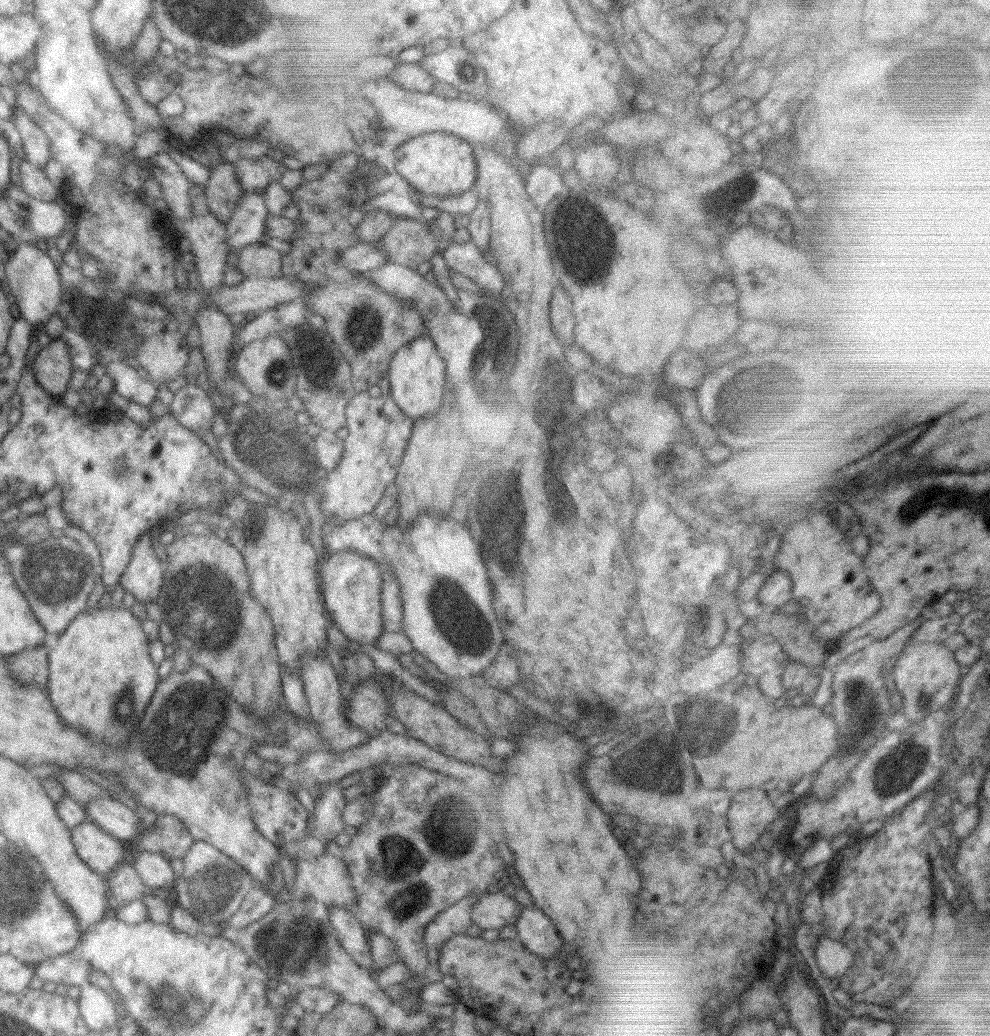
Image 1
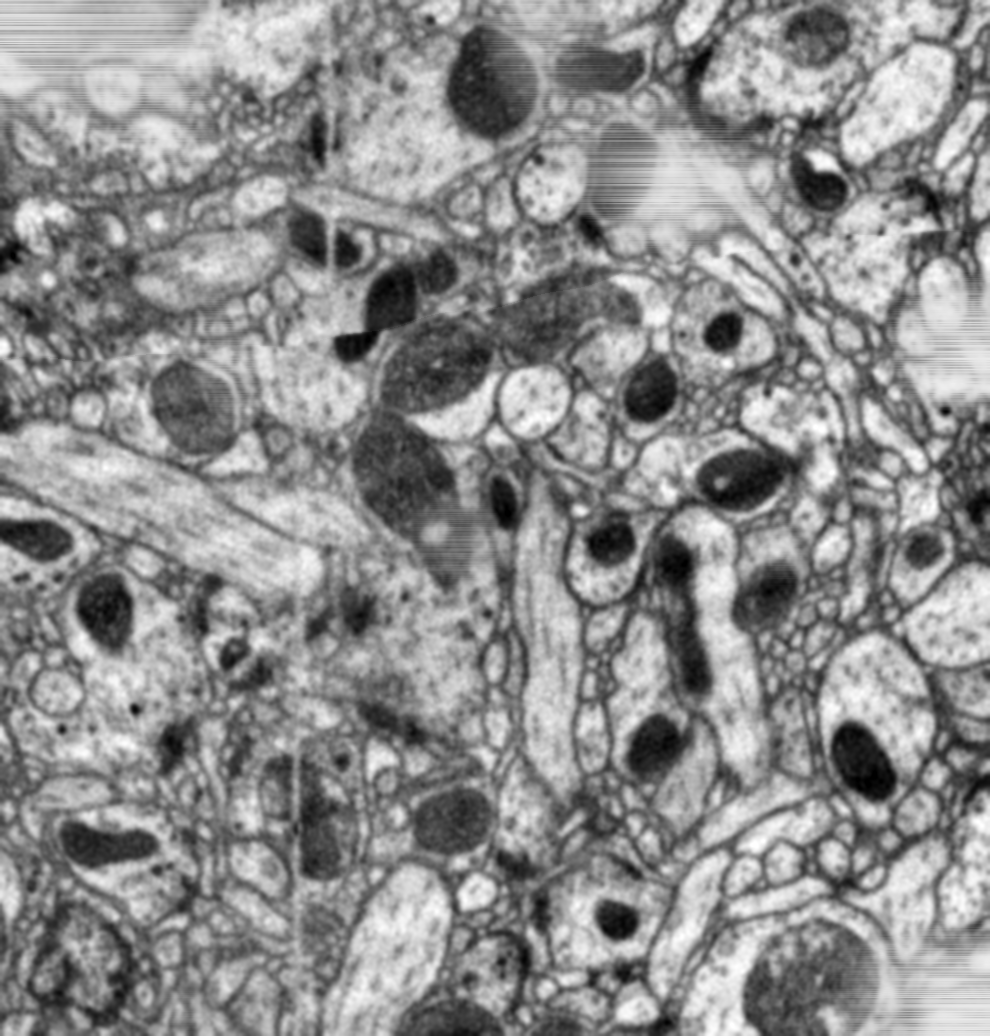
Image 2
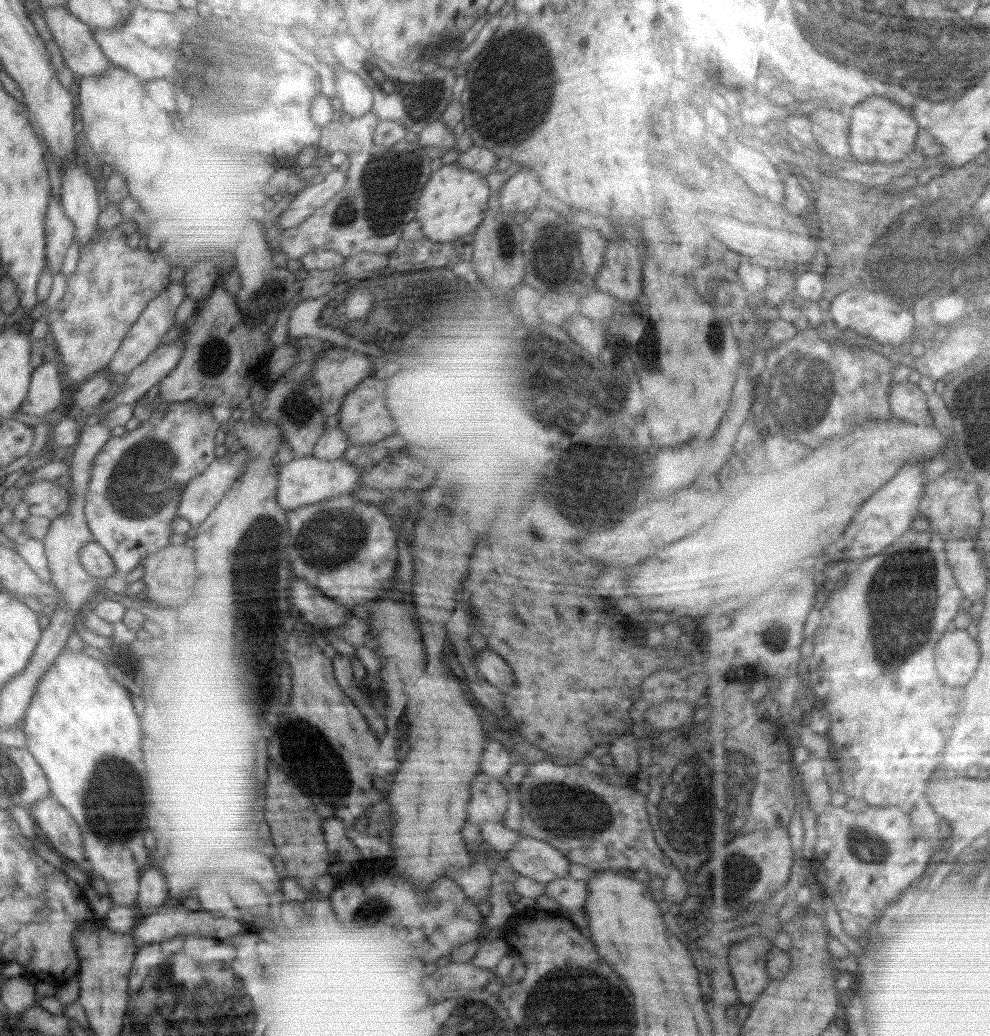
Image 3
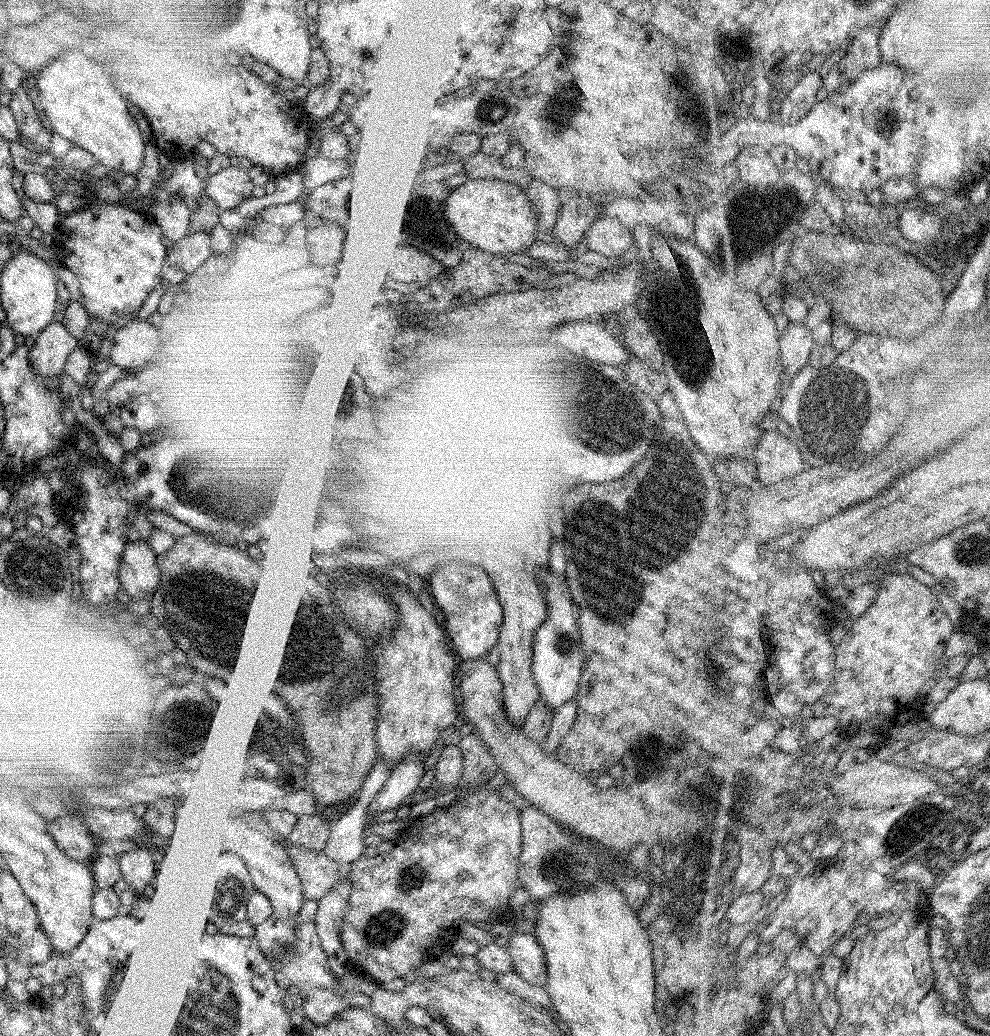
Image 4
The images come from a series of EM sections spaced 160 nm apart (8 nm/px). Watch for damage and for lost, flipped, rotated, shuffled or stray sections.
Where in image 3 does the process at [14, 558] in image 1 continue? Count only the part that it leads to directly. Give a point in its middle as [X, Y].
[18, 579]

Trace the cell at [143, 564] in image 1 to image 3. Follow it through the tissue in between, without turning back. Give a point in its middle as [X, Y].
[94, 557]

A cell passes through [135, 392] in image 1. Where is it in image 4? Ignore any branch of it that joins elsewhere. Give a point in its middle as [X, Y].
[139, 413]

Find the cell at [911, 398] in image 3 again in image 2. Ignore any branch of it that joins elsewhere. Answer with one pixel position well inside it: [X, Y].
[86, 407]

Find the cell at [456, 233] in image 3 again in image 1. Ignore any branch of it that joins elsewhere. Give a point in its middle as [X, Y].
[441, 165]

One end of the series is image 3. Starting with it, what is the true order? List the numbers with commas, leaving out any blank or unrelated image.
3, 2, 4, 1

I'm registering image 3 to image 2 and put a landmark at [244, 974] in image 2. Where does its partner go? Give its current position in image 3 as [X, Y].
[764, 963]

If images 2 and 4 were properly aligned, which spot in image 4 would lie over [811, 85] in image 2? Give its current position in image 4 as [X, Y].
[182, 118]

